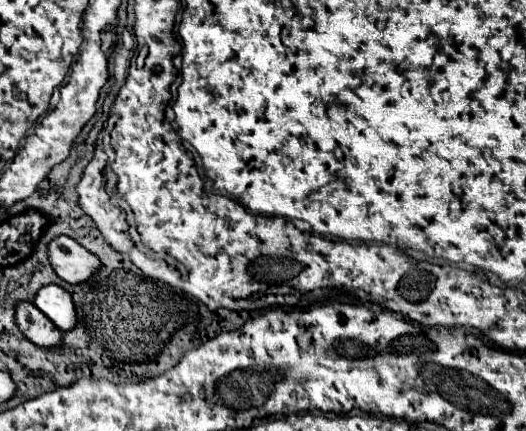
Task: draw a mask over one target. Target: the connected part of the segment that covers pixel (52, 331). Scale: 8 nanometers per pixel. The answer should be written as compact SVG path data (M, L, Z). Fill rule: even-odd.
M20 302L16 306L16 322L20 332L40 348L56 348L64 342L62 330L50 324L50 320L30 302Z

